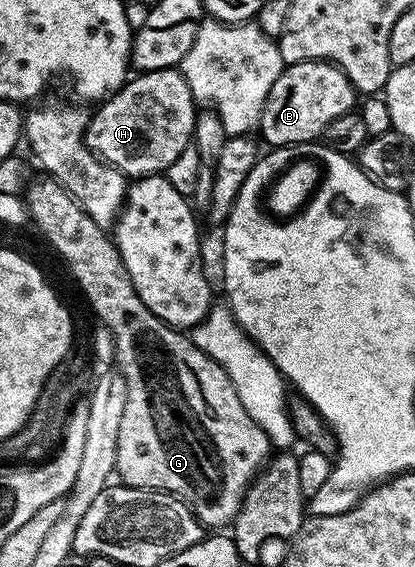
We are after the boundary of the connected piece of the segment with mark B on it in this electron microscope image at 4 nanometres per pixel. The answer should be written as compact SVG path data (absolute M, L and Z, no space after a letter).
M308 59L288 64L279 81L271 85L271 93L267 93L259 124L260 138L265 138L273 149L320 140L327 125L331 125L335 117L343 117L343 113L354 110L358 99L358 92L354 91L351 81L333 63Z

